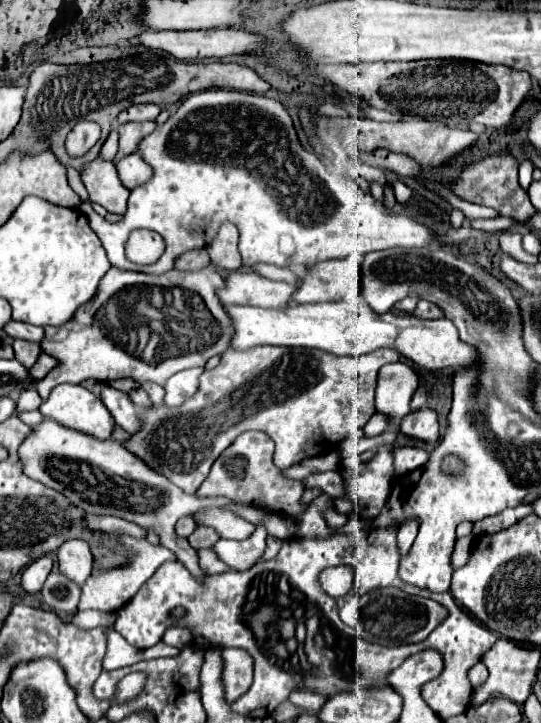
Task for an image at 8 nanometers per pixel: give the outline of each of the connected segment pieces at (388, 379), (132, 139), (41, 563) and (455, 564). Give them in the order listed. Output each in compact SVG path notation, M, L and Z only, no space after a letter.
M403 361L385 365L378 373L375 408L391 417L391 425L399 431L399 421L409 413L409 403L419 387L419 375Z
M131 121L131 123L123 123L119 125L119 153L115 157L115 161L119 157L125 157L127 153L135 151L135 145L153 129L157 127L155 121Z
M43 555L43 557L39 557L37 561L33 561L33 563L25 569L23 579L21 579L25 591L37 593L37 591L43 587L43 583L45 583L47 575L51 573L51 569L53 569L53 559L51 559L49 555Z
M462 537L456 540L455 549L453 549L453 555L451 555L451 567L453 569L459 569L467 563L469 551L472 550L474 543L475 537Z

